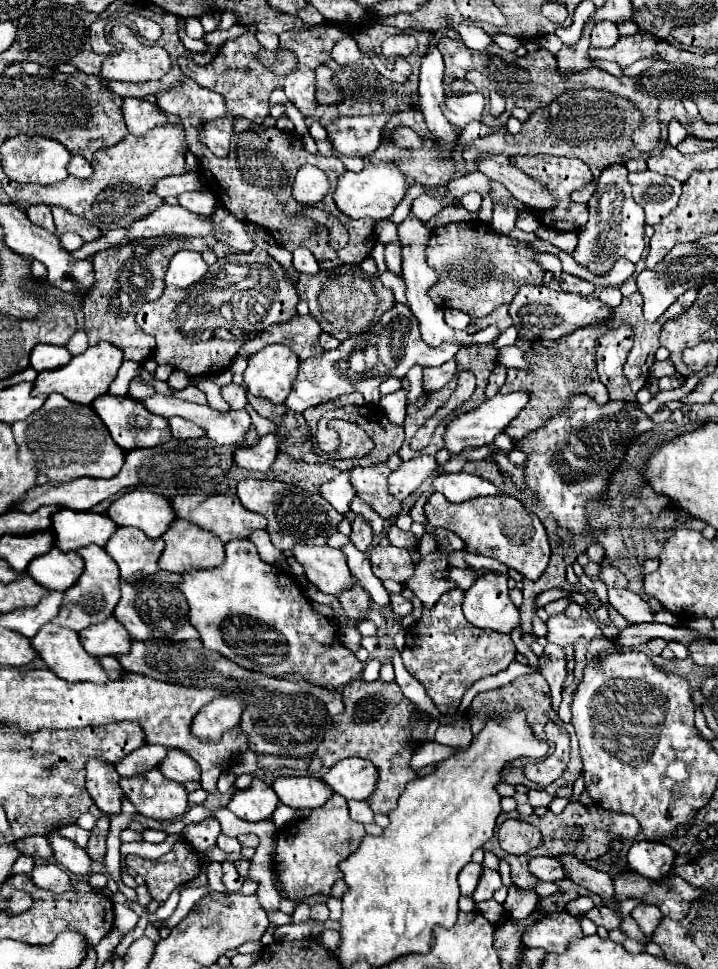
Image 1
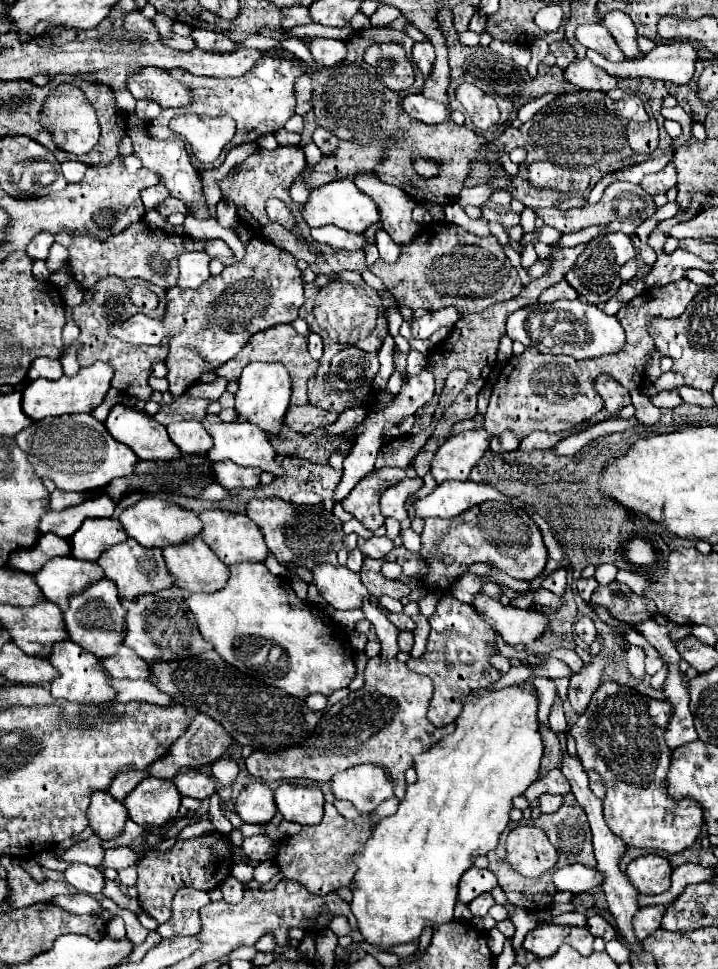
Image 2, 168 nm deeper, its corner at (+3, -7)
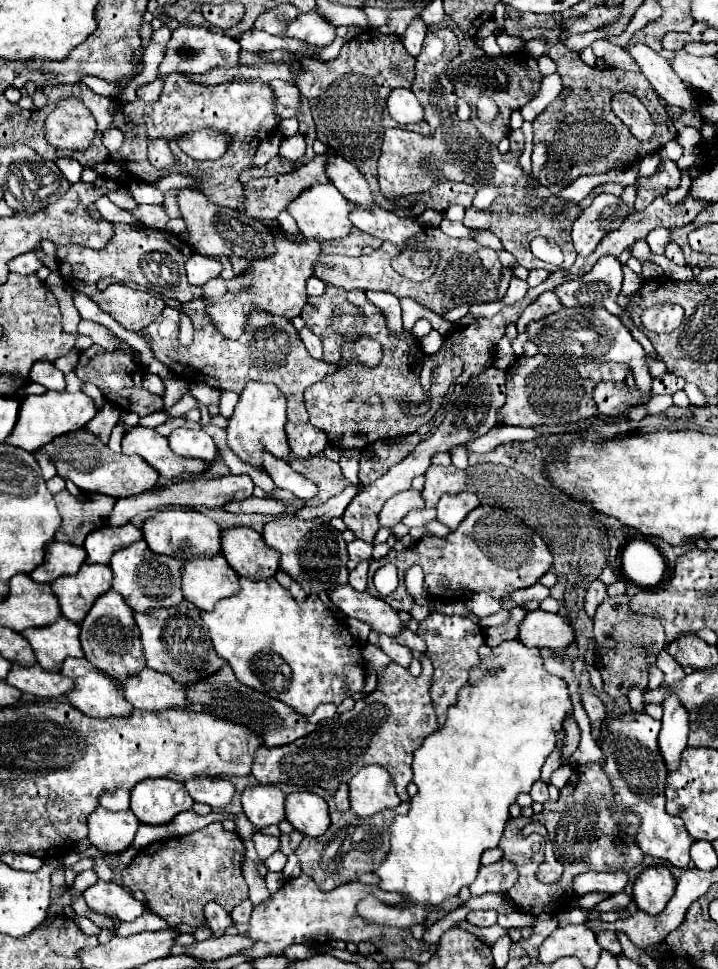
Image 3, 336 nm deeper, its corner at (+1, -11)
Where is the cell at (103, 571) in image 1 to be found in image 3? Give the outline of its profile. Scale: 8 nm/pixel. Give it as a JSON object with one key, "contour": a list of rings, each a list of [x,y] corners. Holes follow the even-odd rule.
{"contour":[[[104,592],[92,606],[92,610],[86,614],[86,618],[80,622],[80,642],[86,660],[90,660],[100,672],[112,676],[114,680],[122,682],[128,674],[140,672],[140,668],[146,666],[142,646],[140,646],[140,634],[134,622],[134,612],[128,608],[124,598],[118,592]]]}

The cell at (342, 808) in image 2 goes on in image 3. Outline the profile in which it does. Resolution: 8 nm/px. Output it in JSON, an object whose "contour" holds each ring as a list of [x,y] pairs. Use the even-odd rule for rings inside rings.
{"contour":[[[342,784],[342,786],[336,790],[334,802],[336,802],[336,808],[338,808],[340,812],[346,812],[346,810],[350,808],[350,804],[348,804],[348,784]]]}

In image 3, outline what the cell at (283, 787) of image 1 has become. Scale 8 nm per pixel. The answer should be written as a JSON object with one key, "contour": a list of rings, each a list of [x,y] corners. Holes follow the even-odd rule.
{"contour":[[[290,792],[286,796],[286,820],[306,836],[320,836],[330,826],[328,804],[314,792]]]}

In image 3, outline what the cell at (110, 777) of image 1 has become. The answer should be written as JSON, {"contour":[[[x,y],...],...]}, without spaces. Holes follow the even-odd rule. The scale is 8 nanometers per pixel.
{"contour":[[[98,806],[90,816],[88,816],[88,840],[106,852],[120,854],[124,852],[138,830],[138,818],[130,810],[122,812],[112,812],[108,808]]]}

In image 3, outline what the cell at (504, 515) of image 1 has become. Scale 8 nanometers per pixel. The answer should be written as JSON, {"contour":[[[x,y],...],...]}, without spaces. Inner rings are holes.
{"contour":[[[478,506],[446,538],[424,536],[412,548],[406,548],[401,552],[390,550],[384,558],[372,560],[370,572],[368,572],[368,592],[372,596],[378,596],[378,590],[372,584],[372,576],[378,568],[382,568],[388,562],[396,564],[400,586],[396,592],[386,596],[384,600],[394,610],[410,610],[416,602],[406,592],[402,578],[404,578],[406,570],[414,564],[422,566],[424,590],[434,598],[454,600],[454,598],[462,598],[466,592],[486,592],[492,598],[502,600],[506,594],[510,594],[518,588],[528,588],[528,586],[536,584],[540,580],[540,576],[544,576],[550,570],[552,554],[550,554],[546,542],[536,532],[532,532],[532,528],[528,528],[526,524],[514,524],[514,522],[504,524],[504,520],[494,520],[490,516],[480,514],[480,506]]]}

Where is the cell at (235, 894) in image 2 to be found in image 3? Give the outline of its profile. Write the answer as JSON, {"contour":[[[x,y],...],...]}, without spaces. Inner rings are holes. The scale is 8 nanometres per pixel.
{"contour":[[[208,902],[208,904],[204,906],[204,916],[206,916],[206,922],[208,922],[208,926],[212,928],[214,936],[220,936],[220,934],[224,934],[224,930],[226,930],[228,926],[234,926],[232,916],[230,916],[228,912],[224,912],[224,908],[220,908],[220,906],[214,904],[214,902]]]}

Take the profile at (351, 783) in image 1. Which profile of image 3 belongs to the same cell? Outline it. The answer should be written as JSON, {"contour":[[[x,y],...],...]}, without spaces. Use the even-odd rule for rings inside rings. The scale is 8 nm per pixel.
{"contour":[[[370,764],[364,766],[350,782],[350,806],[360,818],[368,818],[384,808],[400,804],[392,778],[384,768]]]}

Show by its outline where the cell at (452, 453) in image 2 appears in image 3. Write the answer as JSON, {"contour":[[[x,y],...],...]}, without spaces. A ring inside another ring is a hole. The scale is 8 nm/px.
{"contour":[[[430,464],[424,484],[424,500],[426,506],[436,506],[442,494],[458,494],[460,490],[466,488],[466,472],[458,470],[456,466],[440,466],[440,464]]]}

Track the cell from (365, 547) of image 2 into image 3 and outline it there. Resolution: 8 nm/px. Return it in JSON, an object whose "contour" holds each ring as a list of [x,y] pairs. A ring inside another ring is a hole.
{"contour":[[[354,540],[354,542],[348,544],[348,556],[354,562],[372,560],[372,544],[368,544],[364,540]]]}

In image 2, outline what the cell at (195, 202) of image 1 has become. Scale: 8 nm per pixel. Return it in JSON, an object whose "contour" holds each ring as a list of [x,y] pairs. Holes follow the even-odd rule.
{"contour":[[[166,198],[166,200],[162,200],[162,202],[156,206],[156,210],[160,212],[162,218],[168,218],[168,216],[174,214],[174,212],[182,212],[182,214],[186,214],[186,208],[182,208],[182,202],[180,202],[180,200],[174,200],[174,198]]]}

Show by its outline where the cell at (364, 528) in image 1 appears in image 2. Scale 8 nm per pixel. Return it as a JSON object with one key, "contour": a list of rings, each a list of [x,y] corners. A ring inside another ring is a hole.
{"contour":[[[354,548],[354,550],[350,552],[350,556],[348,556],[346,568],[358,574],[358,572],[360,572],[360,568],[362,568],[362,562],[364,562],[364,556],[362,556],[362,552],[358,552],[358,548]]]}

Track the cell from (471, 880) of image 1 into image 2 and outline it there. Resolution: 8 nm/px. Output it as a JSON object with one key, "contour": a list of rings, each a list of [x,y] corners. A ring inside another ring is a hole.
{"contour":[[[472,866],[460,880],[460,900],[468,904],[476,896],[484,892],[492,892],[492,888],[498,884],[496,876],[488,868],[476,868]]]}

